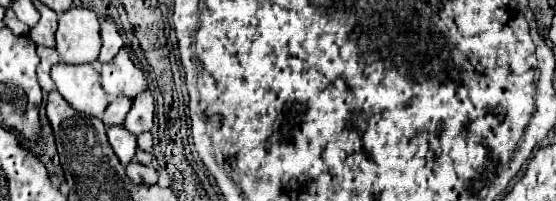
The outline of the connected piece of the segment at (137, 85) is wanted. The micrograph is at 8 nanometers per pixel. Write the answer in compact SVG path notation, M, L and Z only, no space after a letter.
M124 46L116 58L110 62L100 64L100 78L102 88L108 92L108 96L136 96L146 88L146 76L144 72L132 62L130 50Z

